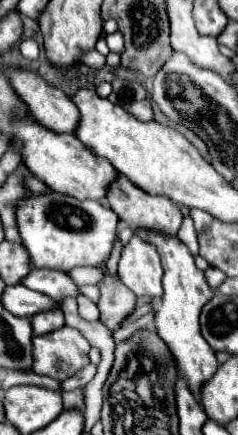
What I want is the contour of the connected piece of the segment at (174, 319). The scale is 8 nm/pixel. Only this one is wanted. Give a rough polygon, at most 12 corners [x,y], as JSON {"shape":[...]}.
{"shape":[[135,234],[157,248],[165,294],[157,334],[191,392],[219,362],[199,332],[211,300],[203,272],[177,236]]}

